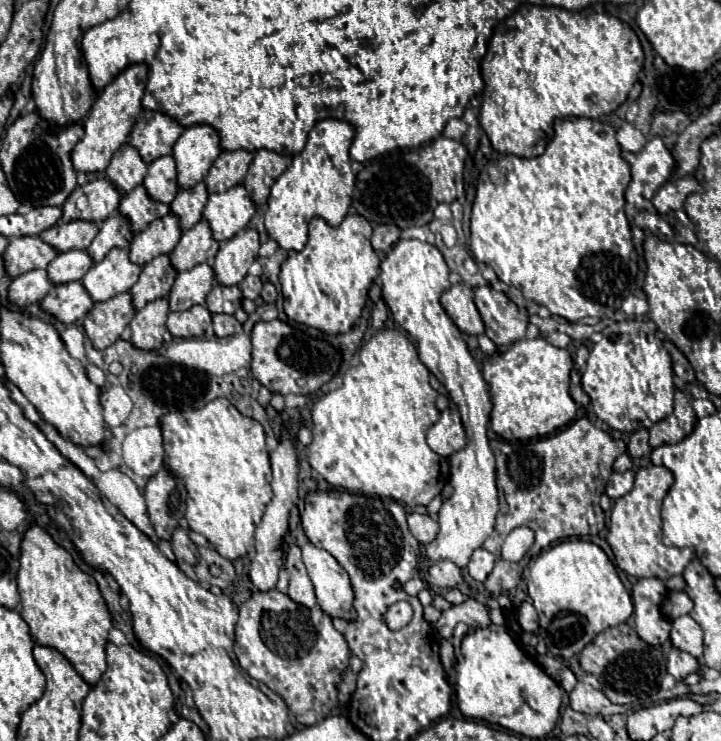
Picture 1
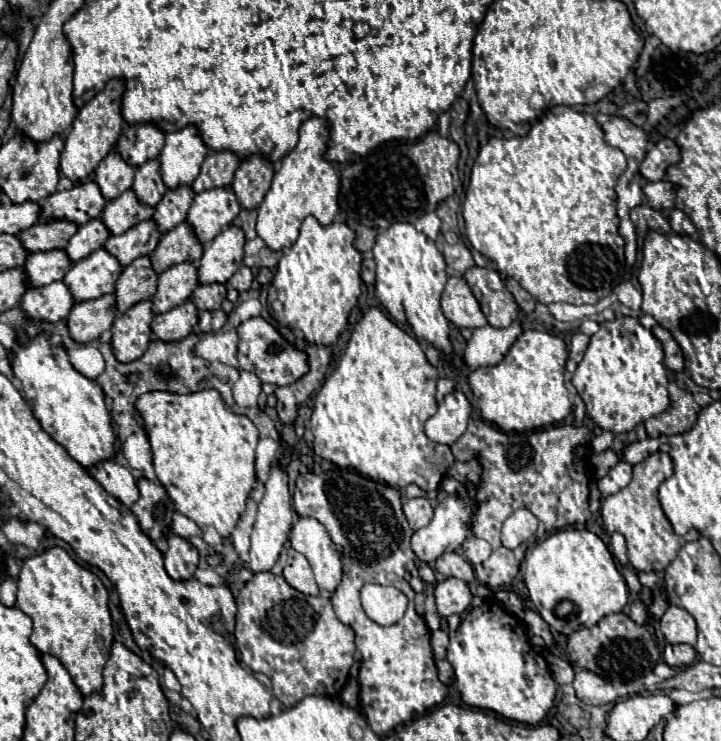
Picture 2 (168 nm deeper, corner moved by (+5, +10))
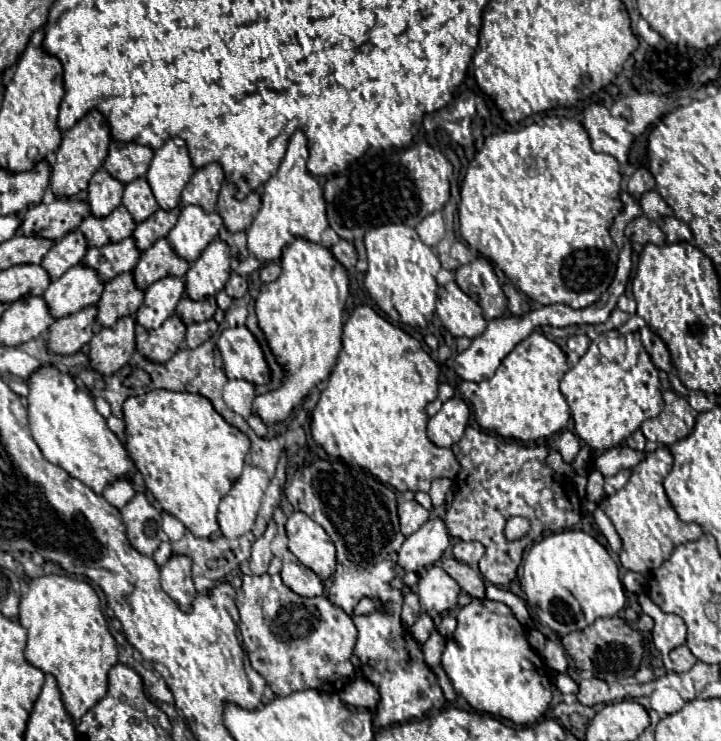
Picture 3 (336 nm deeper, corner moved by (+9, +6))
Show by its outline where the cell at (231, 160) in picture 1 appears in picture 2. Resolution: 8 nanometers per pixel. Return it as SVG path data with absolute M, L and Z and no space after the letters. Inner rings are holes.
M209 152L191 188L197 194L203 190L211 190L211 188L229 188L239 164L241 160L231 152Z

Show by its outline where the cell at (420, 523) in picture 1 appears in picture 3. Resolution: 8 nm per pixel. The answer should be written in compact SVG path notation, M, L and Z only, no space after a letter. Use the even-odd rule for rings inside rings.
M415 500L399 502L399 522L401 522L401 532L405 536L409 536L411 532L417 532L427 522L427 518L429 518L429 512Z

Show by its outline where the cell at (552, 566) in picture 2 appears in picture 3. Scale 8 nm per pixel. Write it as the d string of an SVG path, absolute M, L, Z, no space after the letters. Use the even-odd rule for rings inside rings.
M564 530L543 538L529 550L523 570L523 592L529 610L535 612L539 622L561 636L583 630L597 618L615 616L625 608L627 598L619 580L617 564L593 536L581 530Z

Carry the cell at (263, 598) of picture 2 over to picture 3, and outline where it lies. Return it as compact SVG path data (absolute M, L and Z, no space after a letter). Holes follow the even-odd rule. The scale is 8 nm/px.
M261 574L261 576L243 576L243 586L237 592L235 604L241 614L239 630L243 636L249 662L253 670L257 670L265 678L275 696L283 698L289 696L291 692L307 688L315 688L321 692L341 692L343 686L353 676L351 654L357 638L355 624L341 608L333 606L325 596L303 598L295 594L291 588L287 588L279 574L275 576Z

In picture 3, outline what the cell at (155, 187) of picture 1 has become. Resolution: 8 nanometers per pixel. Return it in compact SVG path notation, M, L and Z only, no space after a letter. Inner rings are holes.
M137 178L125 186L123 206L135 216L135 222L147 220L159 208L145 178Z

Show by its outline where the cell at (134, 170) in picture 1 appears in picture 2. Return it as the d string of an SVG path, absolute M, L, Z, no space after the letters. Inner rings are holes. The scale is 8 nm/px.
M117 152L107 154L95 170L95 182L99 184L105 200L115 200L115 196L129 190L133 184L133 176L135 170L127 162L123 162Z

